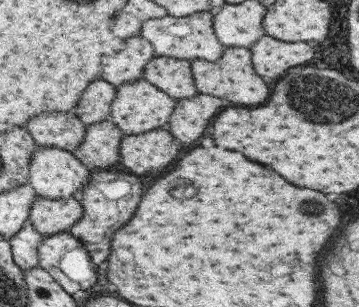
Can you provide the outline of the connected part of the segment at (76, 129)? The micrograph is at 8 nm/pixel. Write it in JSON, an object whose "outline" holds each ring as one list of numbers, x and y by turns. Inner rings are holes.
{"outline":[[39,114,27,122,27,130,39,146,73,152,83,140,86,124,71,114]]}

